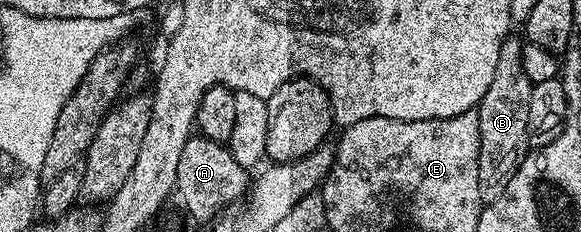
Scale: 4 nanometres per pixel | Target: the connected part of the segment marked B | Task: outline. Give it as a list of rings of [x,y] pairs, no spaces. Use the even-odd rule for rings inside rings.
[[[511,36],[504,40],[500,48],[500,64],[496,64],[496,76],[476,107],[480,128],[480,196],[483,203],[496,200],[496,196],[504,192],[508,180],[512,180],[531,149],[528,140],[528,100],[532,96],[532,83],[524,72],[524,42],[519,38]]]

